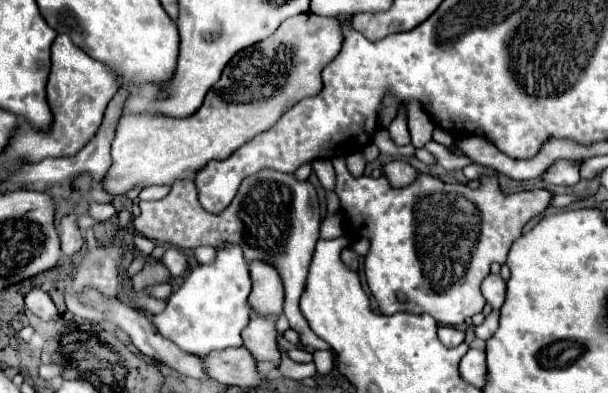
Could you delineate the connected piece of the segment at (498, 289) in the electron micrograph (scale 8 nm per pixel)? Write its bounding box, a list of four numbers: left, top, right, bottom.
[481,274,505,310]

